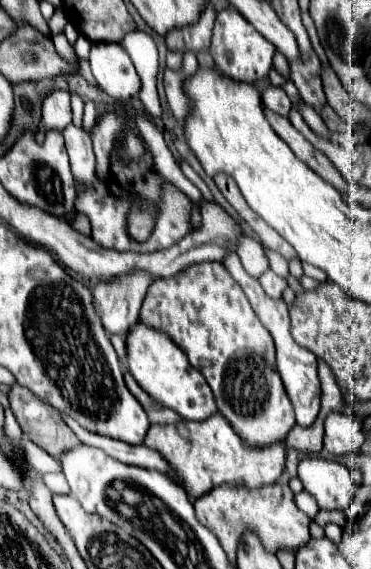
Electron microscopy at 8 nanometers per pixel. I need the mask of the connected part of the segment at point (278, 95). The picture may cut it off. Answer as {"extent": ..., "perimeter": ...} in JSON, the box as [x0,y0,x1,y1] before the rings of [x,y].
{"extent":[261,86,291,116],"perimeter":[[[267,86],[267,88],[263,88],[261,98],[263,98],[265,106],[271,112],[287,116],[289,110],[291,110],[291,100],[289,100],[289,96],[285,94],[285,90],[281,86]]]}

